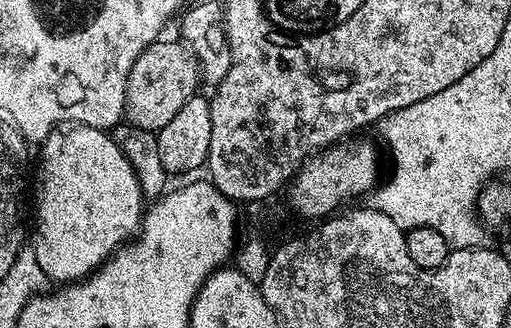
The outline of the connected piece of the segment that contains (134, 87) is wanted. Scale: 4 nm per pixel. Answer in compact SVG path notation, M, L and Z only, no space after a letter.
M157 41L149 45L143 53L134 61L134 65L128 74L126 81L126 99L124 101L124 119L131 126L142 129L143 131L151 131L153 133L162 130L170 120L178 114L178 109L182 109L182 105L186 105L186 101L190 101L190 97L197 94L198 88L201 86L200 66L198 61L192 56L191 50L183 42L164 43L165 41Z

